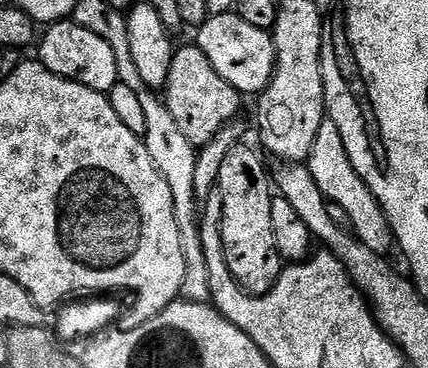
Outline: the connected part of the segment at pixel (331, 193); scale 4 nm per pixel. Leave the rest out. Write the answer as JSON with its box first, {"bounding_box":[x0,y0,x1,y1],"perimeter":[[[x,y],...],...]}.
{"bounding_box":[307,118,395,256],"perimeter":[[[326,118],[323,125],[319,127],[319,133],[312,145],[312,151],[307,160],[309,172],[315,177],[316,184],[324,193],[325,198],[334,201],[337,205],[345,208],[351,221],[353,221],[353,231],[363,245],[372,252],[388,256],[390,250],[394,250],[395,240],[390,222],[387,221],[386,214],[383,213],[382,207],[375,200],[374,194],[367,189],[366,183],[358,173],[355,172],[354,166],[351,165],[350,158],[347,157],[347,151],[343,146],[342,137],[335,123]]]}

